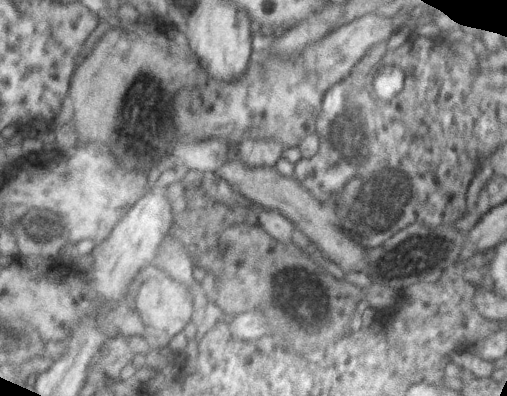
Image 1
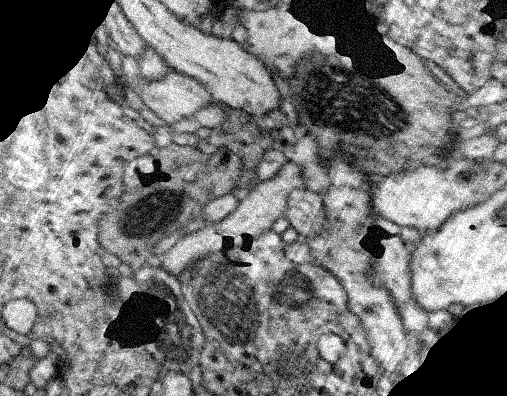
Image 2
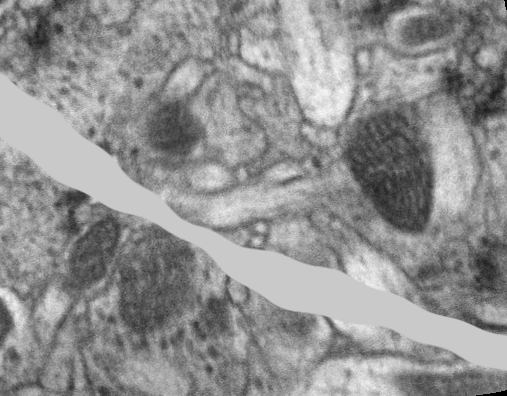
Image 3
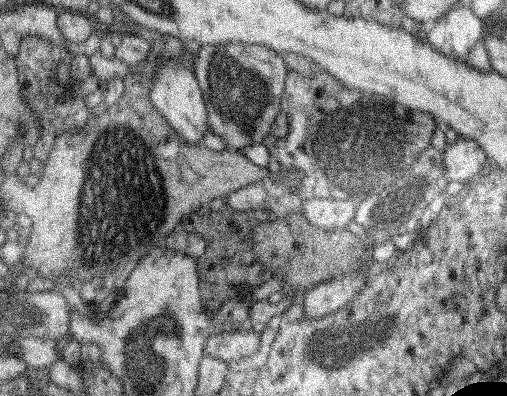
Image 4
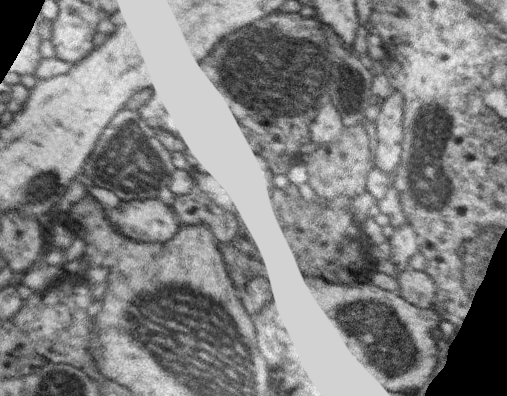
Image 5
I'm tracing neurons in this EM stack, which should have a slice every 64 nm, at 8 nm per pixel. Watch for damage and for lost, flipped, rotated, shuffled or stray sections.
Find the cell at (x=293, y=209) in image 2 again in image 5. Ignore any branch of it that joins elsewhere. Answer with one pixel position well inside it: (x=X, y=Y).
(x=130, y=160)

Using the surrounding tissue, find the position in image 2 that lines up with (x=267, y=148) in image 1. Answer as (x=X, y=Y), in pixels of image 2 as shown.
(x=301, y=214)

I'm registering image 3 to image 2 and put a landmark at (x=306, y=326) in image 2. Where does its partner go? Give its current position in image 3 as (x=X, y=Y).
(x=199, y=360)

